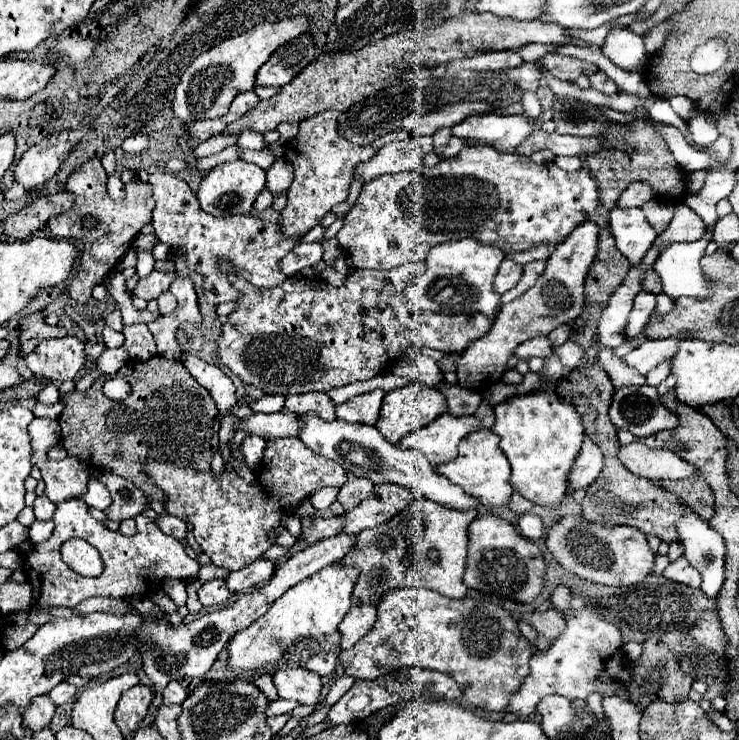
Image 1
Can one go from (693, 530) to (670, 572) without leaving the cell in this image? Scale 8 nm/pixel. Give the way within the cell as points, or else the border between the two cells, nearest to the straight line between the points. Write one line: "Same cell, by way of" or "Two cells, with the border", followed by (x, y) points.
Two cells, with the border (684, 556), (687, 558), (687, 561), (690, 561), (690, 564), (701, 574), (702, 583), (700, 588)

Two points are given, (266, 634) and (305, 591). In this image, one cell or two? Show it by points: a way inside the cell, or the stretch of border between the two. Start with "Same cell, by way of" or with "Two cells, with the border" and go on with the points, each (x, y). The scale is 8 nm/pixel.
Same cell, by way of (286, 615)

